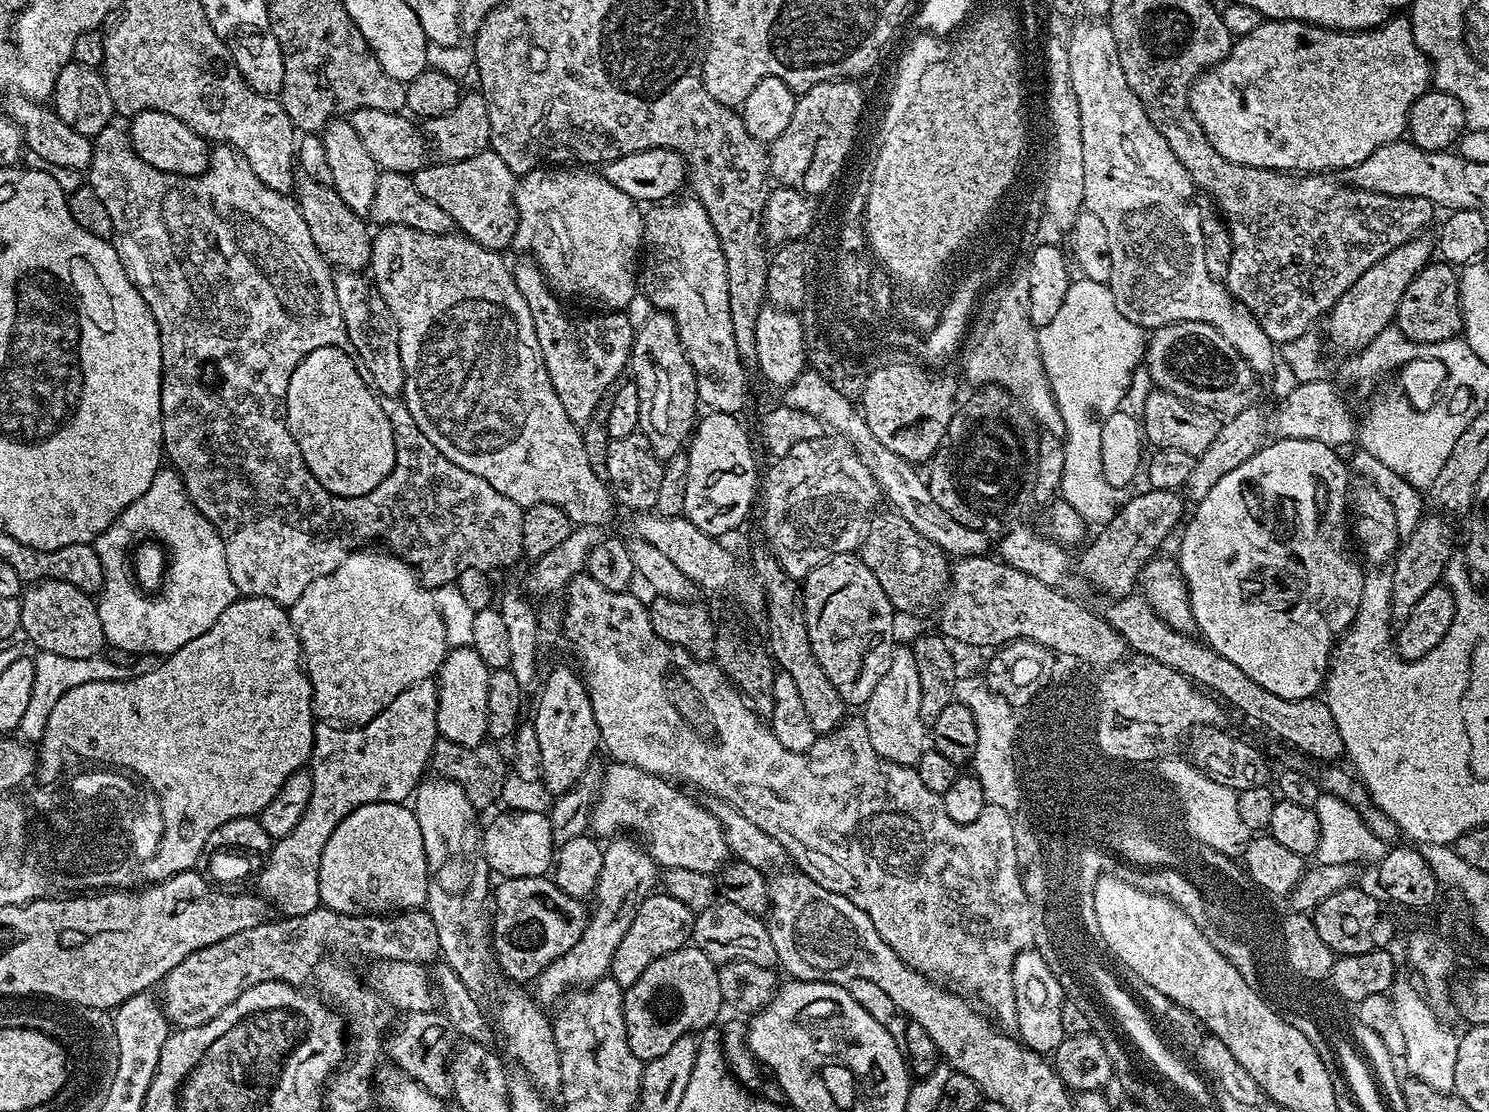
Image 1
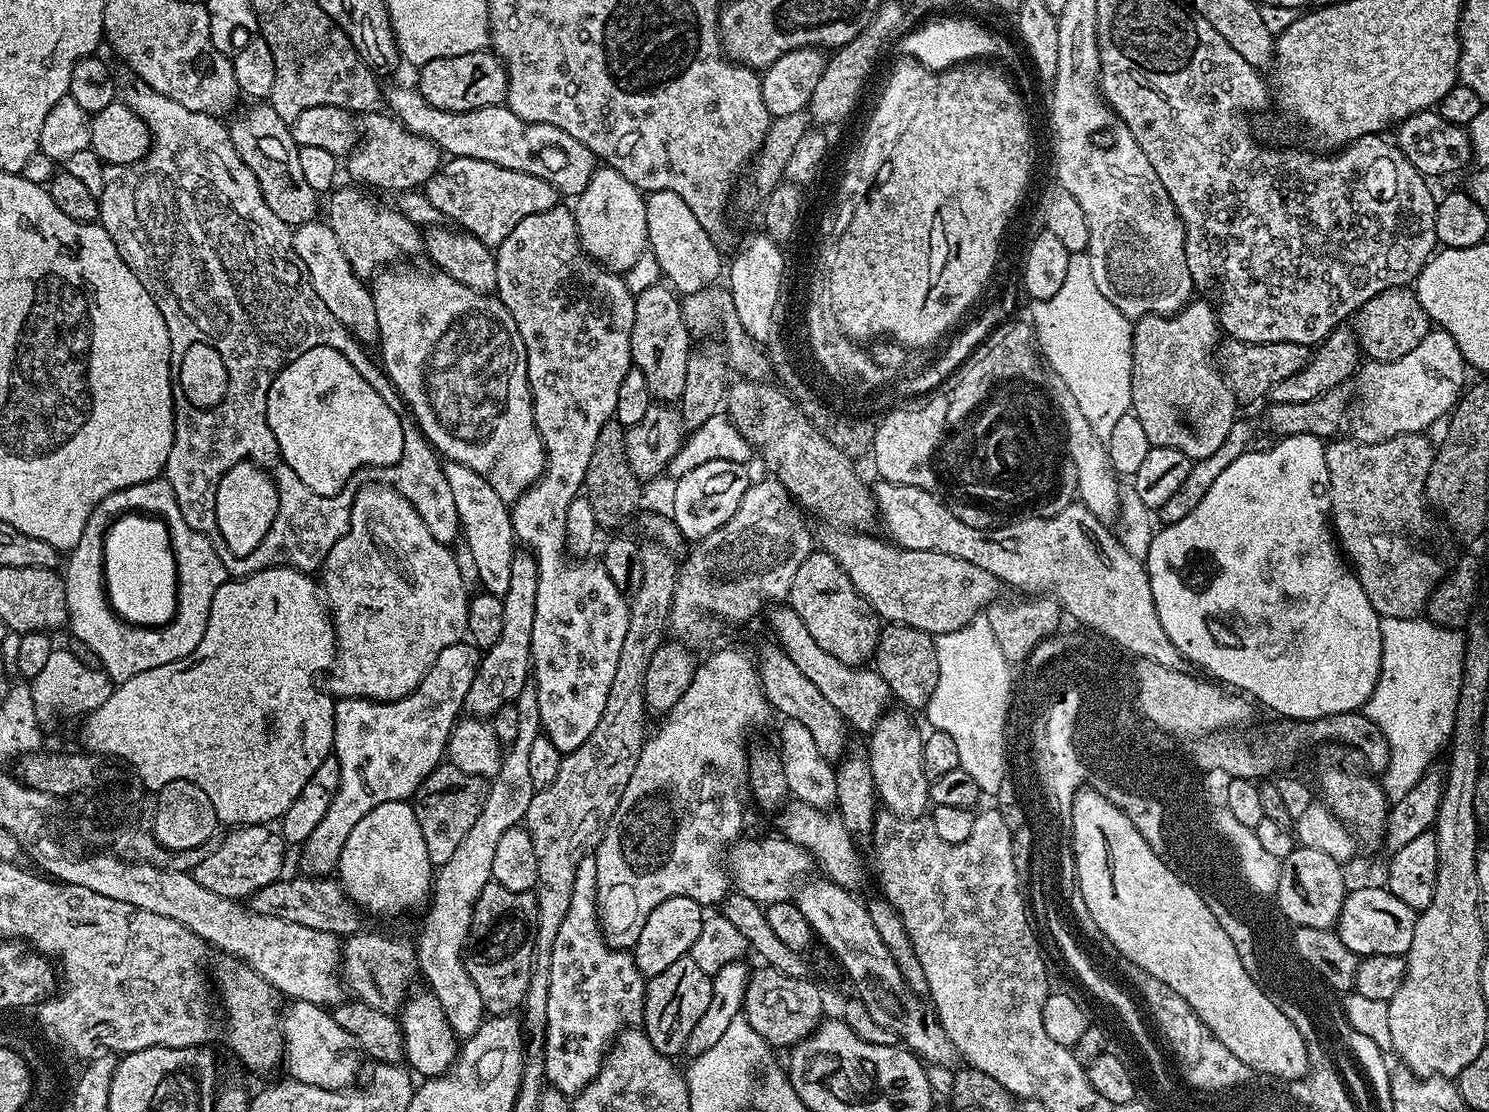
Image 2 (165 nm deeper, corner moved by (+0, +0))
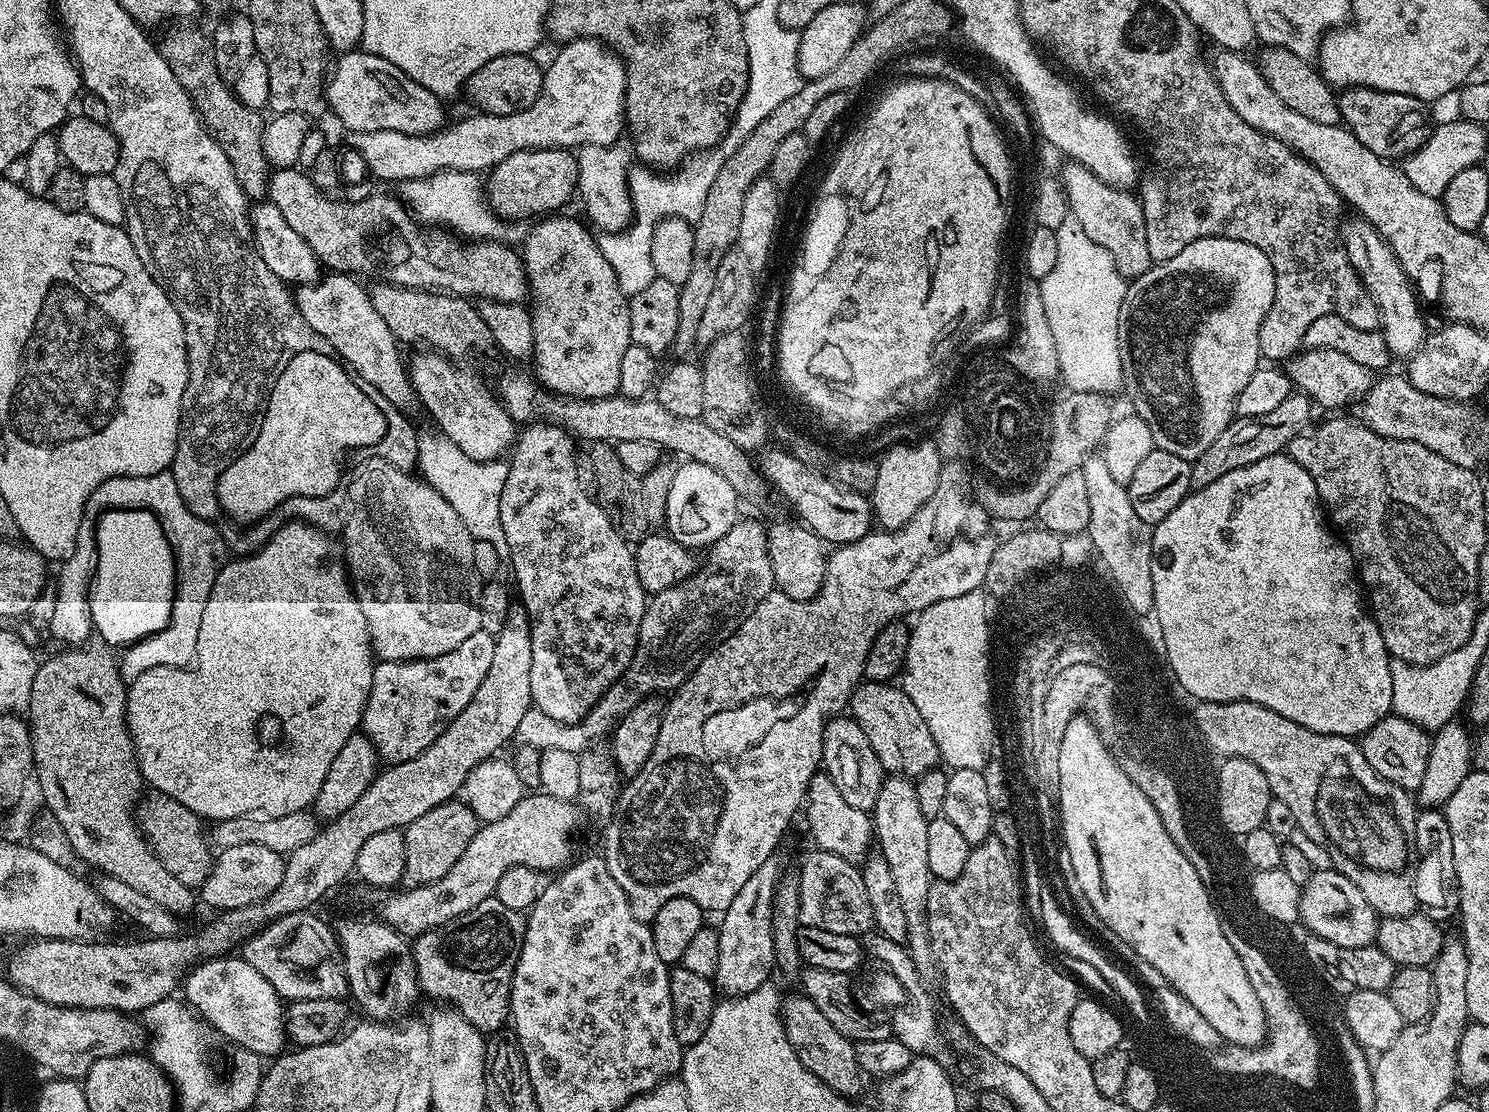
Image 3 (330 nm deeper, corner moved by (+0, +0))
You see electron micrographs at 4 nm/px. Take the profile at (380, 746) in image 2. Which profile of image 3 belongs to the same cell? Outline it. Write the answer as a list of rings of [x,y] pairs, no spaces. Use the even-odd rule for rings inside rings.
[[[475,632],[462,642],[450,654],[442,654],[429,660],[380,660],[372,669],[372,685],[366,698],[364,718],[362,721],[363,735],[376,747],[376,755],[385,765],[401,764],[410,758],[418,758],[426,746],[430,746],[446,730],[446,726],[462,710],[466,710],[466,702],[474,698],[478,686],[482,686],[482,678],[486,678],[486,669],[494,655],[496,638],[485,632]]]

